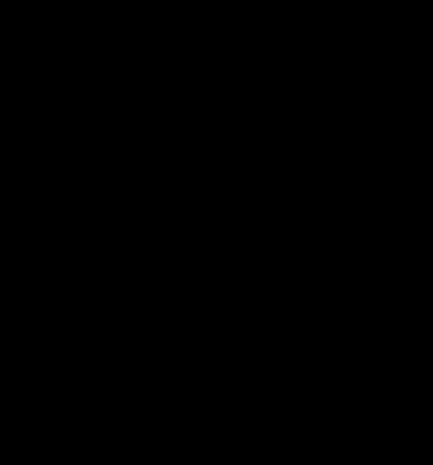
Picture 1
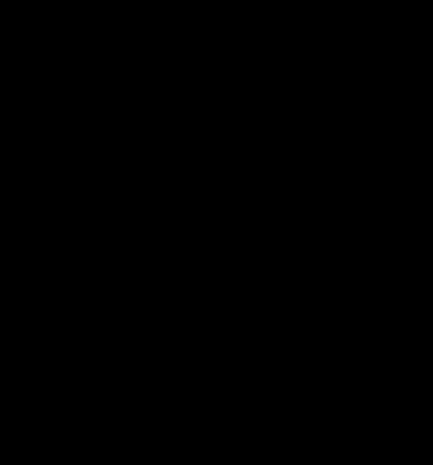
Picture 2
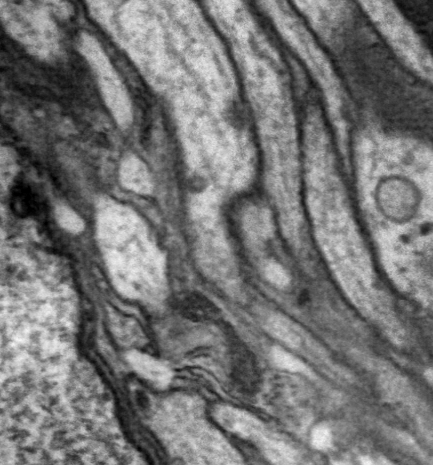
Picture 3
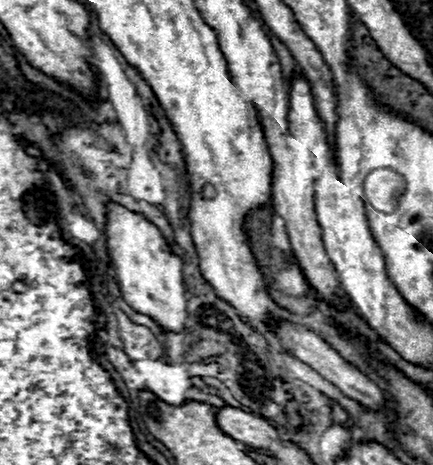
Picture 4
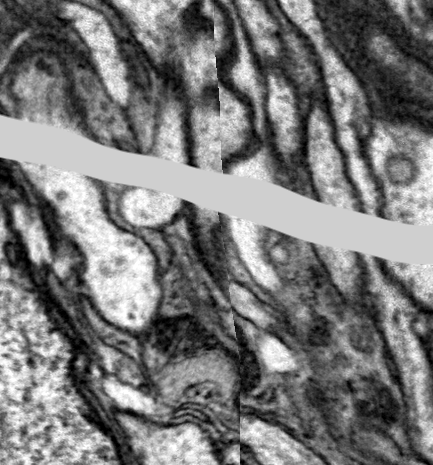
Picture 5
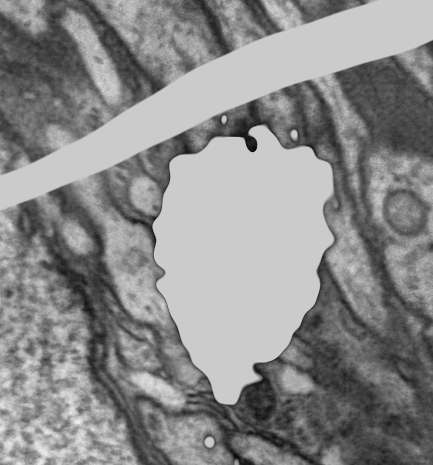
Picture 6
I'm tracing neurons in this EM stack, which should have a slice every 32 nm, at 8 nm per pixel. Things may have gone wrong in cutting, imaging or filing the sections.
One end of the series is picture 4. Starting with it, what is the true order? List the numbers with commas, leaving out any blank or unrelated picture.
4, 3, 6, 5

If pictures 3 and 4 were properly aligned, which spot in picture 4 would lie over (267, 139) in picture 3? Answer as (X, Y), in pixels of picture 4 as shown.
(279, 148)

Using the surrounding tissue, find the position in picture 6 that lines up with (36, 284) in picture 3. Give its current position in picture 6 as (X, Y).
(48, 306)

